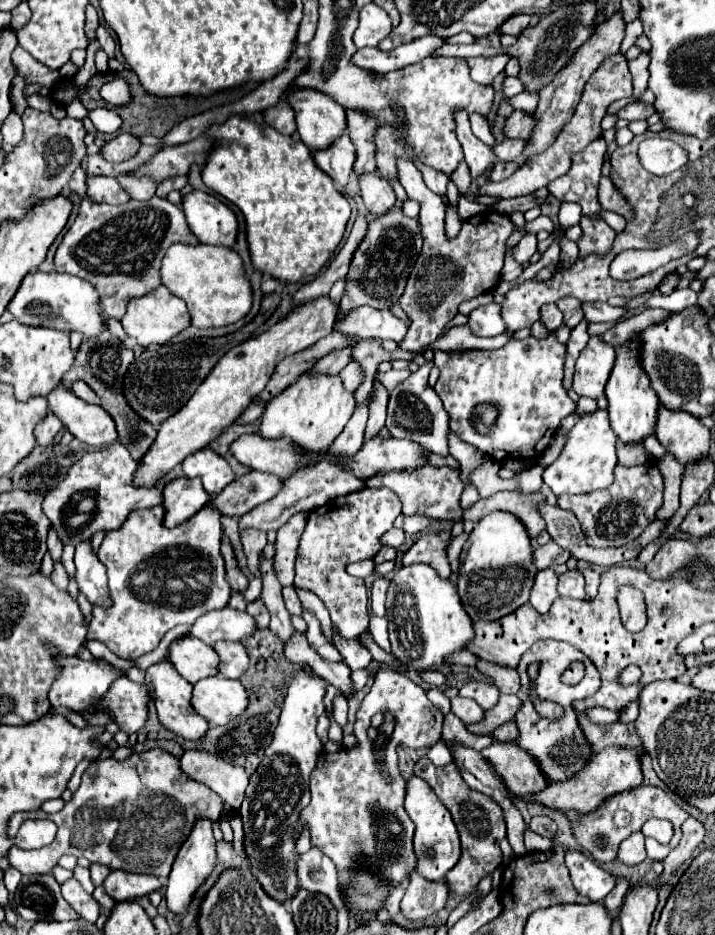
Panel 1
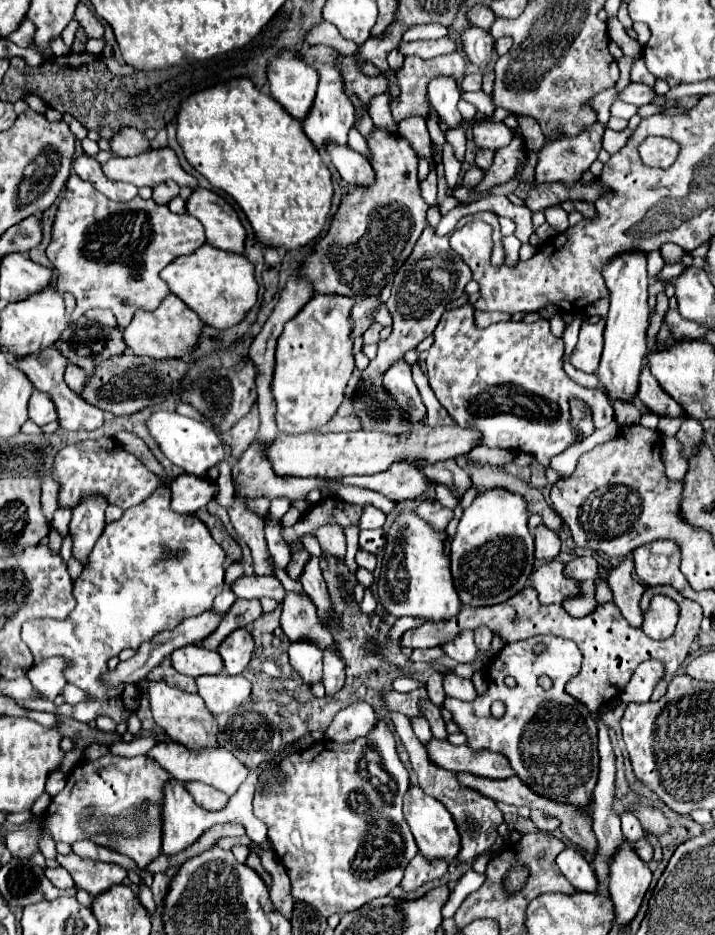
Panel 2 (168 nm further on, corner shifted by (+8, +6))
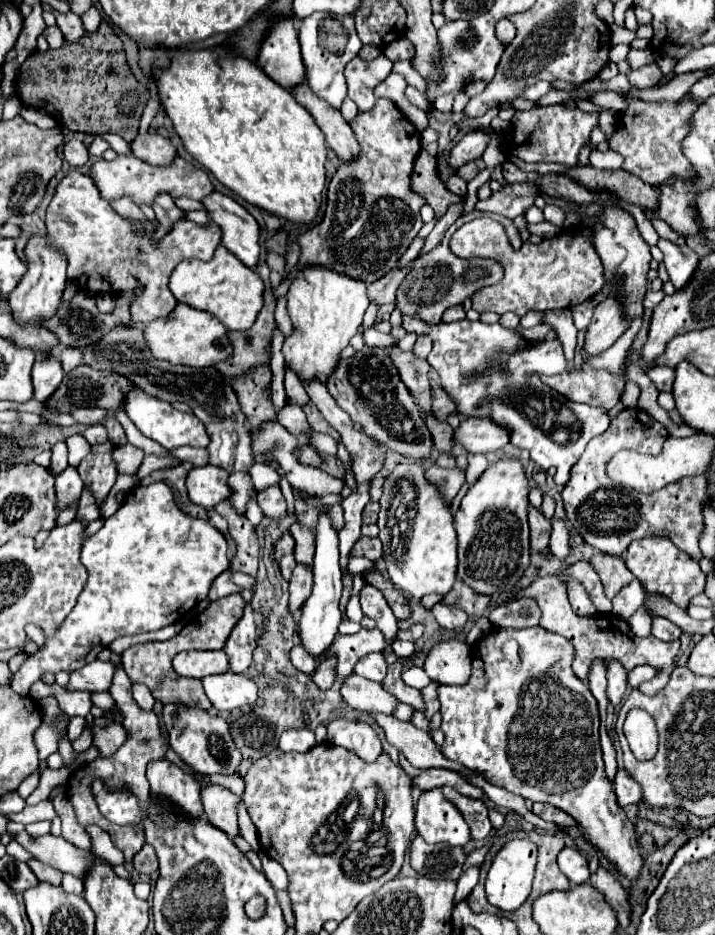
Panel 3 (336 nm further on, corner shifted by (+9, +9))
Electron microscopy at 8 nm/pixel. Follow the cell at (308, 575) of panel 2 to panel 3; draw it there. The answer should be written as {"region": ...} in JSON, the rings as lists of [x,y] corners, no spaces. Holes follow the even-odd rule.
{"region":[[[296,523],[290,527],[290,533],[292,537],[296,539],[296,561],[310,567],[312,569],[312,559],[314,559],[314,547],[316,547],[316,541],[314,541],[314,533],[308,531],[304,525]]]}

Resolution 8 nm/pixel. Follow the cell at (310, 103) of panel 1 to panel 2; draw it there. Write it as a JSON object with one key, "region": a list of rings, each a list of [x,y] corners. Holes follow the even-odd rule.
{"region":[[[283,52],[267,66],[267,80],[271,96],[283,104],[283,108],[303,120],[313,106],[317,92],[317,70],[307,66],[297,52]]]}

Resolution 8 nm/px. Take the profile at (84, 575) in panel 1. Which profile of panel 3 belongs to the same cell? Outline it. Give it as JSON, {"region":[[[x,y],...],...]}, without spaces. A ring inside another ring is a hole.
{"region":[[[100,443],[94,445],[90,455],[78,465],[78,473],[84,481],[84,487],[92,491],[96,505],[100,507],[112,485],[116,483],[116,471],[114,471],[114,461],[110,459],[110,451],[114,449],[112,443]]]}

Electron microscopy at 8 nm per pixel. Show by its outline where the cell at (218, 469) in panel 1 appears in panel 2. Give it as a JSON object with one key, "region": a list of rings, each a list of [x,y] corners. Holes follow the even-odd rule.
{"region":[[[159,410],[153,412],[147,420],[147,430],[155,444],[161,448],[161,452],[179,468],[183,468],[189,474],[205,476],[209,468],[217,466],[225,458],[225,446],[221,436],[207,424],[199,420],[191,420],[187,416],[181,416],[177,412]]]}

